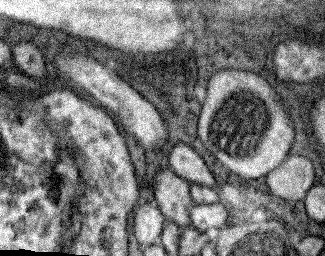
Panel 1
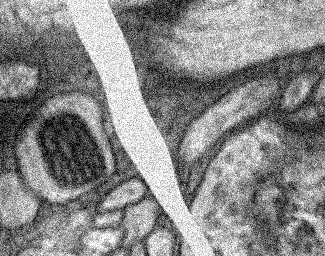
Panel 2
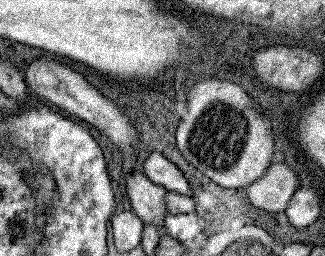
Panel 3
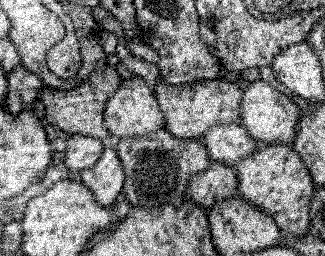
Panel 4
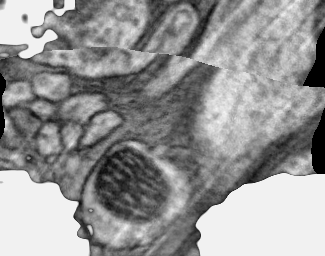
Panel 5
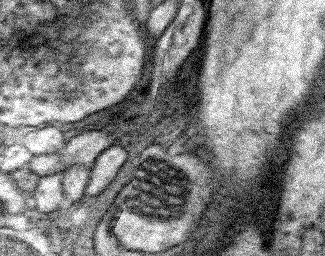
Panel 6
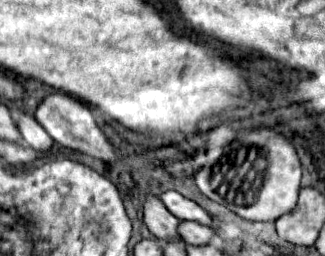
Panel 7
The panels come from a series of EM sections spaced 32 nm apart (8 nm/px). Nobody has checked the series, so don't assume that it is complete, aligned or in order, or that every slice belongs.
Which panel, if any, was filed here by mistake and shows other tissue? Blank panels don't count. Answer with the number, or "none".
4

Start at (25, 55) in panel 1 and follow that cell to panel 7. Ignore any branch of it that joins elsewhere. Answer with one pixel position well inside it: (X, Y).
(33, 133)

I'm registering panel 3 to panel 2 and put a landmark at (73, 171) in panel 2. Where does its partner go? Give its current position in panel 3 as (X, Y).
(215, 154)

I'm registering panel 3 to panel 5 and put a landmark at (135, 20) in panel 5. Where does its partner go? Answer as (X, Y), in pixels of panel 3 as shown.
(47, 128)

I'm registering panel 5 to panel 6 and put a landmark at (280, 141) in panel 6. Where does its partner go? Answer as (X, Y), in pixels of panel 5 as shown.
(262, 169)

